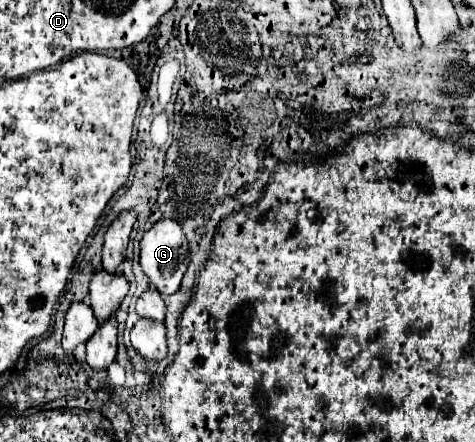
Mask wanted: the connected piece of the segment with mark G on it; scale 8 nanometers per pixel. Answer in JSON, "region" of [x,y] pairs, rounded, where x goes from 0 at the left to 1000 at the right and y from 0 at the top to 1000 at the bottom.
{"region":[[[362,495],[328,500],[295,541],[295,600],[316,631],[316,645],[324,654],[333,654],[345,672],[375,658],[379,636],[383,636],[383,627],[396,609],[396,595],[400,595],[400,581],[392,572],[400,572],[400,559],[387,536],[387,523],[383,523],[379,505],[362,500]]]}

